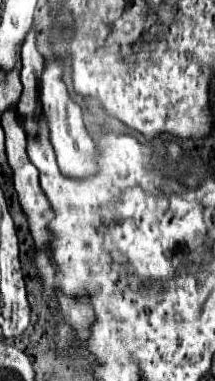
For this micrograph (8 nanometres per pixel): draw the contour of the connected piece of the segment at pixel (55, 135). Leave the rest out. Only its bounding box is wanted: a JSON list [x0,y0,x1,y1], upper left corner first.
[41,57,95,177]

